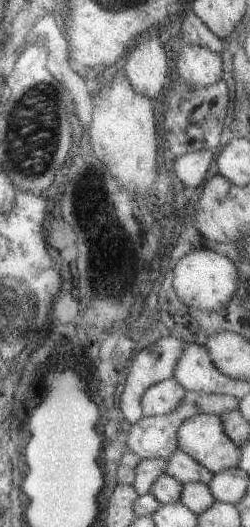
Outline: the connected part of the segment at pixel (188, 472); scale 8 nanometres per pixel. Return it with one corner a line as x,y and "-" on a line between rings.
176,449
170,459
166,459
166,473
174,477
178,483
208,483
214,473
210,473
204,465
194,461
190,455
184,451

